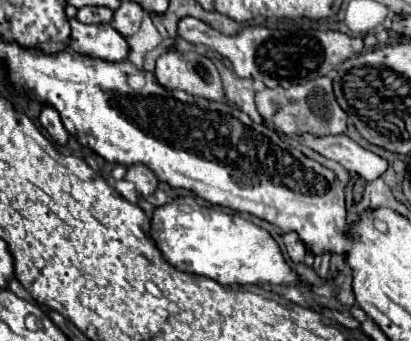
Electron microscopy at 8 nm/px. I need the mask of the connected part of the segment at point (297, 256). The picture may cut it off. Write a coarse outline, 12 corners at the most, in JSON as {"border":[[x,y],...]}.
{"border":[[282,234],[284,246],[294,262],[302,262],[306,246],[298,234]]}

